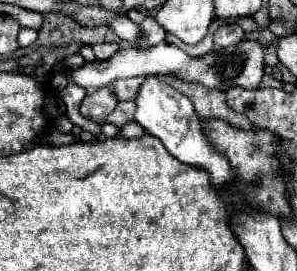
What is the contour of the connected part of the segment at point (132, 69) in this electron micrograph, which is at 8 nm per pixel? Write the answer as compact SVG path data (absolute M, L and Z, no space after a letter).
M162 41L156 47L150 47L146 51L136 49L136 47L122 47L118 53L114 53L106 61L92 61L84 63L80 69L74 71L74 81L76 85L94 91L102 85L110 85L118 79L128 79L128 77L138 77L138 75L168 75L174 73L186 81L202 83L210 89L230 89L230 87L244 87L244 89L258 89L258 83L264 75L264 49L256 41L242 41L240 45L232 45L224 49L222 57L212 57L212 53L204 57L188 57L182 49L176 45L170 45Z

